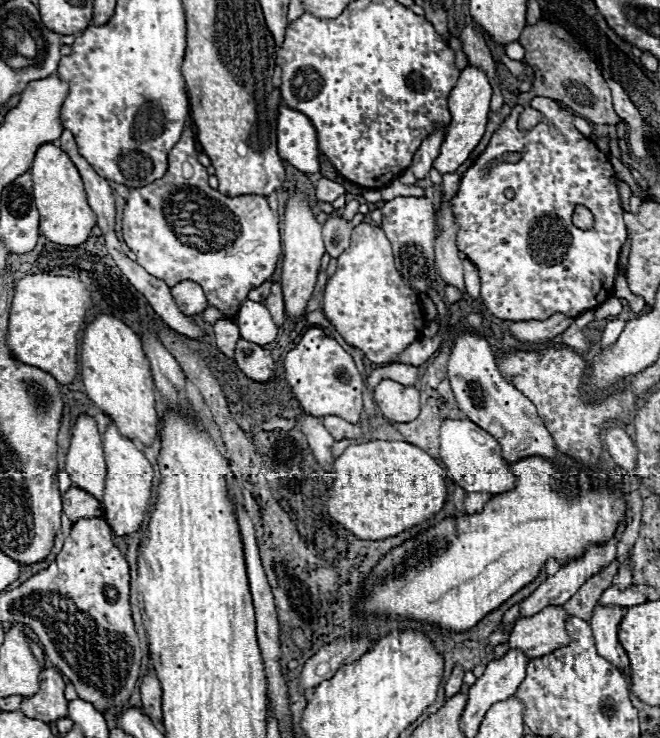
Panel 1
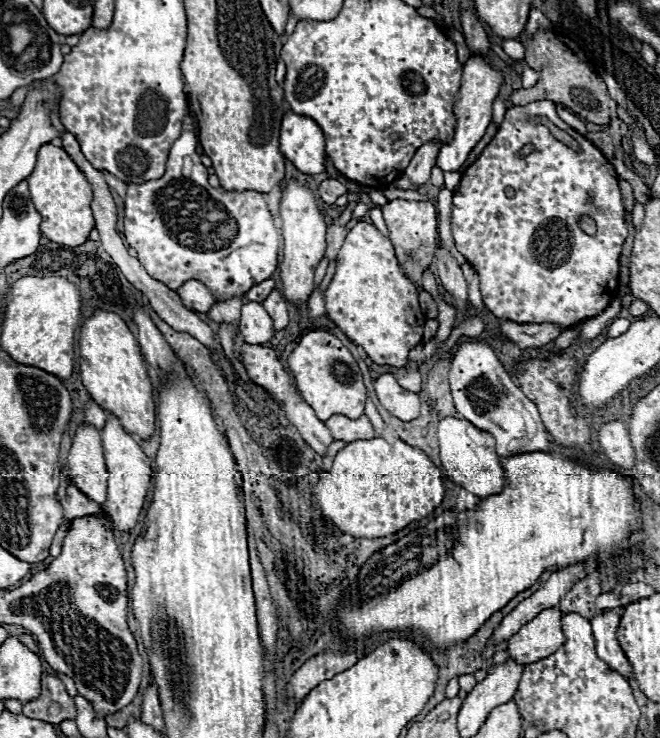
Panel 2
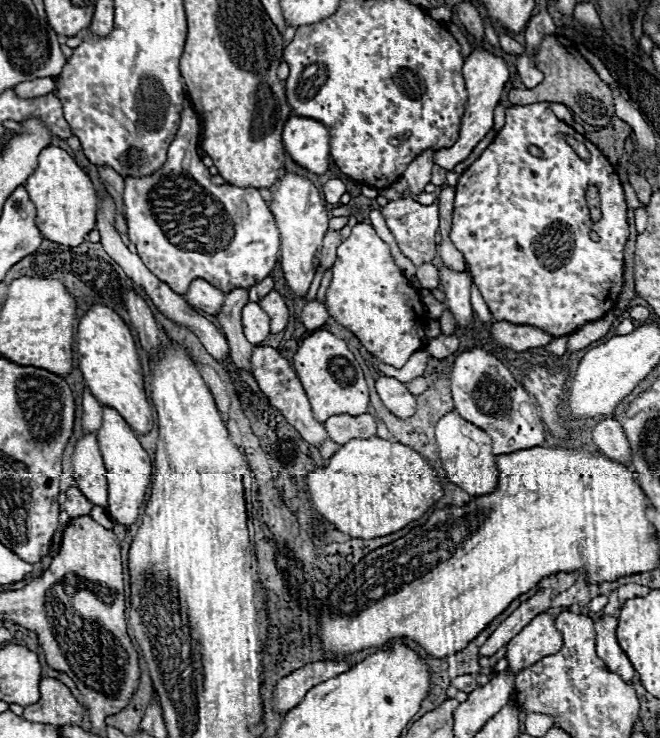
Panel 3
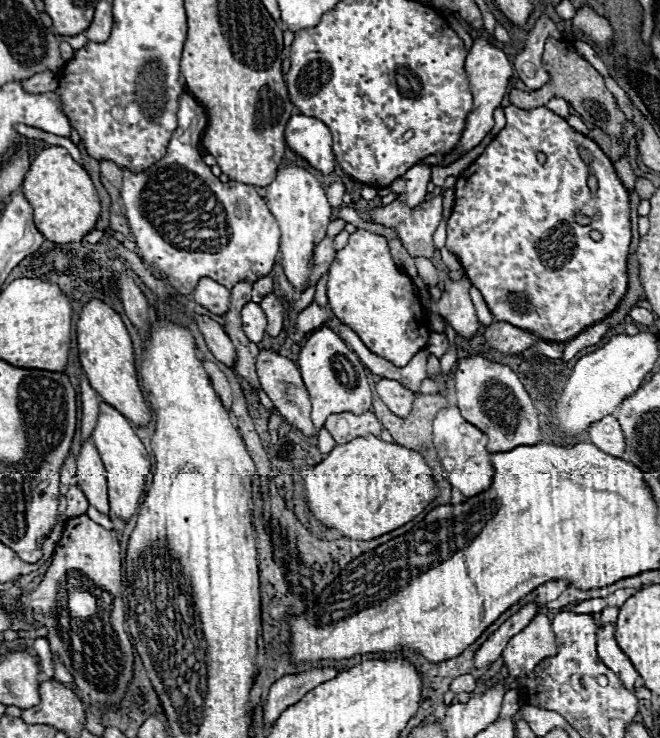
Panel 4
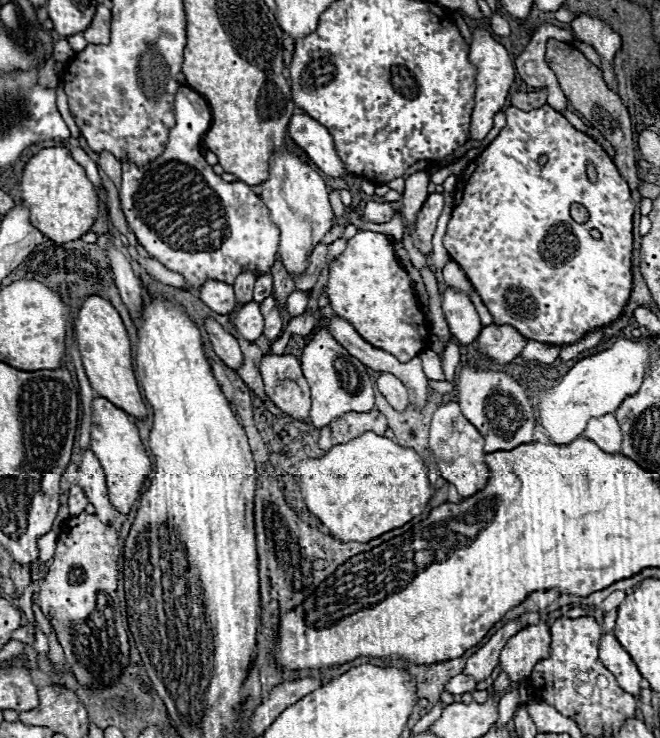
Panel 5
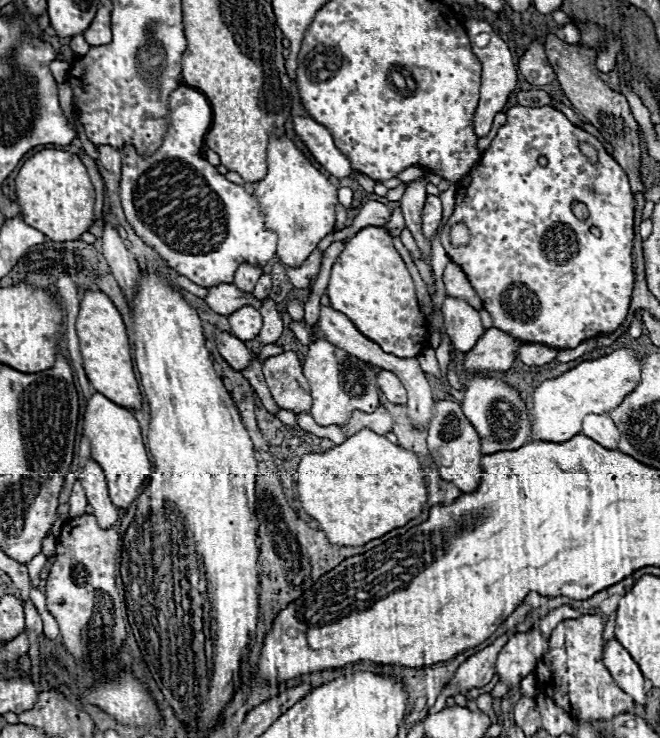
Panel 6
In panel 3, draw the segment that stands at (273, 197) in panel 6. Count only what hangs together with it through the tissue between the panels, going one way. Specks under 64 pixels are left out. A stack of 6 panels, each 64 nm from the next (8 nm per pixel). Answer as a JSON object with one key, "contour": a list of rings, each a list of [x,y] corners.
{"contour":[[[282,174],[278,178],[278,182],[272,186],[272,202],[270,202],[270,210],[276,218],[276,224],[280,228],[280,252],[282,252],[282,270],[284,270],[284,278],[286,284],[290,286],[292,292],[296,292],[298,296],[304,296],[308,292],[308,286],[314,278],[314,270],[316,270],[316,256],[320,252],[322,246],[322,238],[328,230],[328,210],[326,210],[326,202],[320,196],[320,190],[314,186],[312,180],[308,180],[306,176],[300,174]]]}

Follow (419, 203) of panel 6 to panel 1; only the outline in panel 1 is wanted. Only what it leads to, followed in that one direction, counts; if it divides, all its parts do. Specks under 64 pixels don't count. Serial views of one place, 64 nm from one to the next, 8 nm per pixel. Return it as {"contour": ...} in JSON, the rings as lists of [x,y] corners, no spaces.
{"contour":[[[436,130],[434,134],[430,134],[422,146],[418,148],[418,152],[414,154],[414,160],[412,164],[408,166],[408,170],[416,176],[416,180],[424,180],[434,164],[434,160],[438,158],[438,152],[440,152],[440,146],[444,142],[444,130]]]}

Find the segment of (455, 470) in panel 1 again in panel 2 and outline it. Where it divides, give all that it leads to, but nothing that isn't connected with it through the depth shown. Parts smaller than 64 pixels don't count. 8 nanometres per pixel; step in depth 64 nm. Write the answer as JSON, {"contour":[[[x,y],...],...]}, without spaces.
{"contour":[[[446,416],[438,424],[438,442],[440,442],[440,460],[446,476],[460,488],[476,496],[492,496],[494,492],[502,492],[502,468],[498,464],[500,456],[496,454],[494,438],[488,432],[482,432],[468,420]]]}

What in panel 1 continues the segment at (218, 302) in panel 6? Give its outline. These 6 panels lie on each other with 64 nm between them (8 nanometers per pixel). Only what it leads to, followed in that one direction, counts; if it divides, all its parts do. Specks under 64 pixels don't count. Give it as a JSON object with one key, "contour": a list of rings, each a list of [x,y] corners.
{"contour":[[[184,280],[184,282],[176,284],[172,288],[172,296],[174,296],[176,304],[182,308],[182,312],[186,312],[188,316],[202,314],[210,306],[200,284],[196,284],[192,280]]]}

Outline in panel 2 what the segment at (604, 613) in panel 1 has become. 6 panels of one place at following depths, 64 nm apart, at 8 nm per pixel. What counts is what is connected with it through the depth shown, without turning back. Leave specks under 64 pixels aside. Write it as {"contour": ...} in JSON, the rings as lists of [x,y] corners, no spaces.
{"contour":[[[604,610],[602,614],[592,618],[592,630],[594,630],[594,638],[596,638],[596,654],[612,670],[622,674],[624,678],[630,678],[632,666],[616,640],[618,624],[620,624],[620,614],[616,610]]]}

